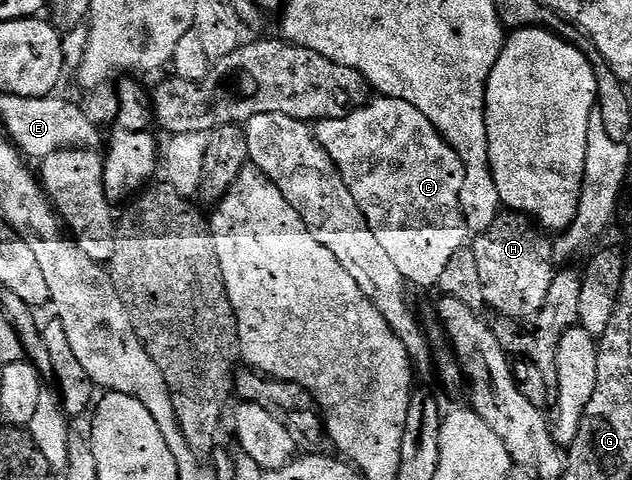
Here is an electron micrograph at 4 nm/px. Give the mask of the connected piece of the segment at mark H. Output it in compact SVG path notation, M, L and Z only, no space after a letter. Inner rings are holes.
M507 210L498 216L487 232L478 233L470 247L473 254L477 254L481 290L485 290L485 302L490 311L499 312L495 314L508 320L520 322L530 321L532 316L539 313L541 306L545 306L549 286L553 286L553 278L557 271L557 265L555 265L557 252L553 247L552 237L545 234L544 229L536 226L528 217Z

